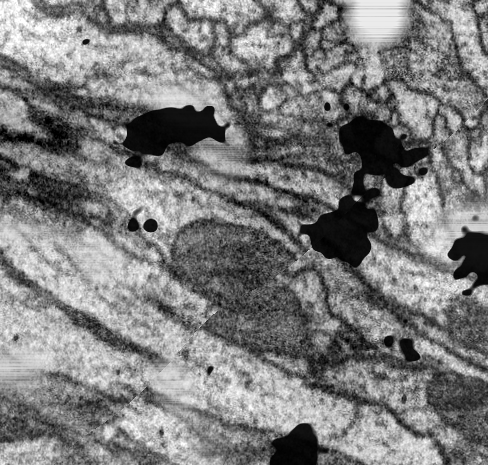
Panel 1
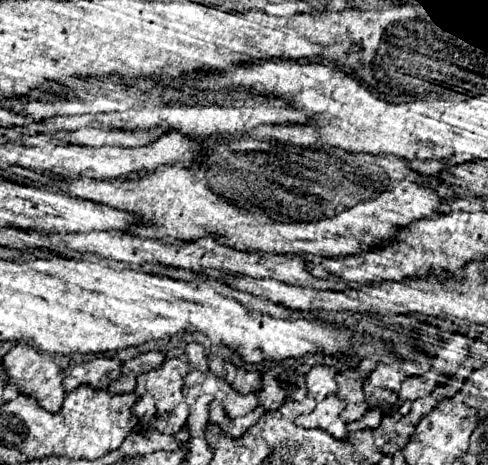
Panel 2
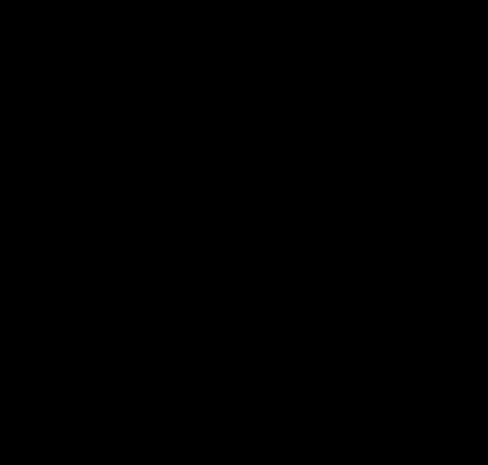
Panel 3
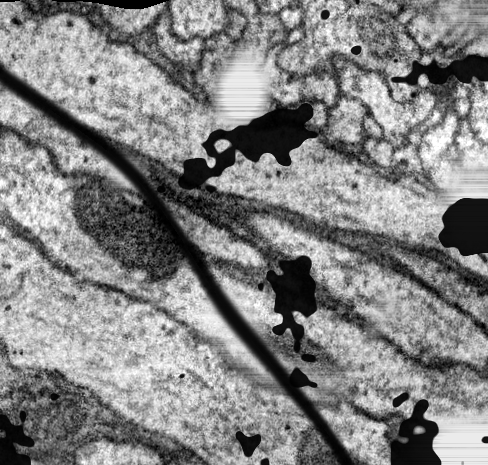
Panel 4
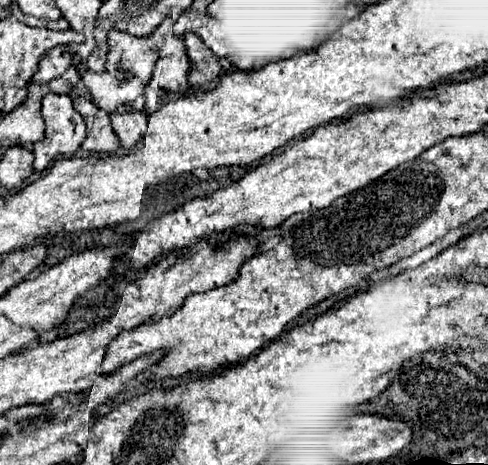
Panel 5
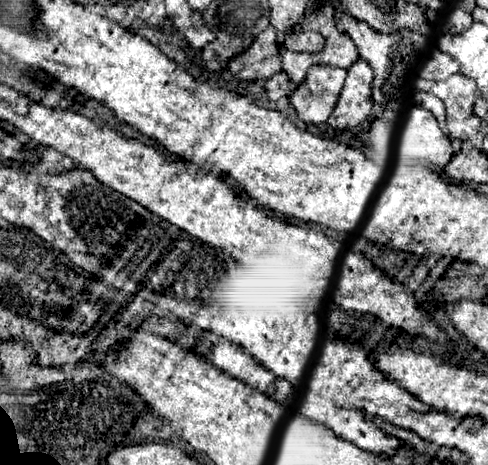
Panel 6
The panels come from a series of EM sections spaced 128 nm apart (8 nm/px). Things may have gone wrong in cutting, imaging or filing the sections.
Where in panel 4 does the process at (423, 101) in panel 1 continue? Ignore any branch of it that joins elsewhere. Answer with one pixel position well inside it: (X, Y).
(398, 119)

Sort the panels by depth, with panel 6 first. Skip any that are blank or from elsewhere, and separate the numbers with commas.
6, 5, 4, 2, 1

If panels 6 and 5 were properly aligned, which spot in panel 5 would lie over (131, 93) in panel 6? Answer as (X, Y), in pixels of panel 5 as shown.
(381, 70)

